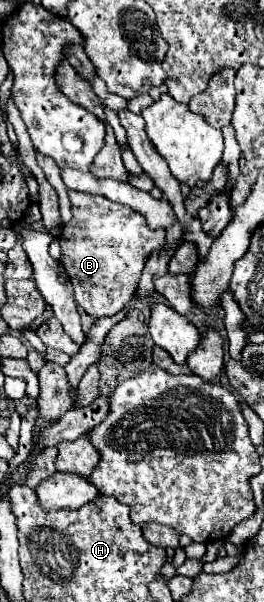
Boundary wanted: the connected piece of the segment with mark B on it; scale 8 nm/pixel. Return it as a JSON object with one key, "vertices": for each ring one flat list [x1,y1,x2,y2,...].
{"vertices":[[69,191,73,219,59,237,61,263,73,283,75,301,93,317,111,317,129,303,137,291,147,255,165,243,165,229,149,229,143,215,127,205,99,195]]}

